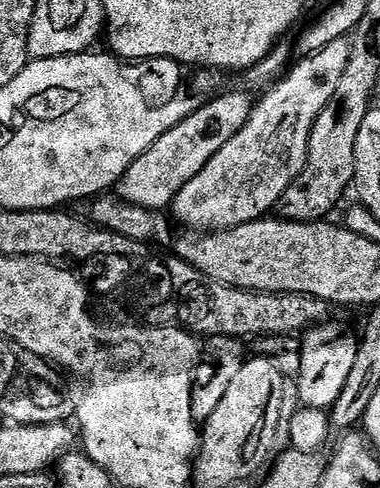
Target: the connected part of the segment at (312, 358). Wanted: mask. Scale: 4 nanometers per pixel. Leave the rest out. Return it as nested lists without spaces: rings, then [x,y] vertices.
[[[319,322],[301,337],[302,353],[296,373],[296,396],[308,408],[333,408],[336,398],[340,398],[340,390],[344,390],[344,382],[348,382],[348,374],[352,372],[358,353],[359,337],[353,336],[342,324],[330,323]]]

